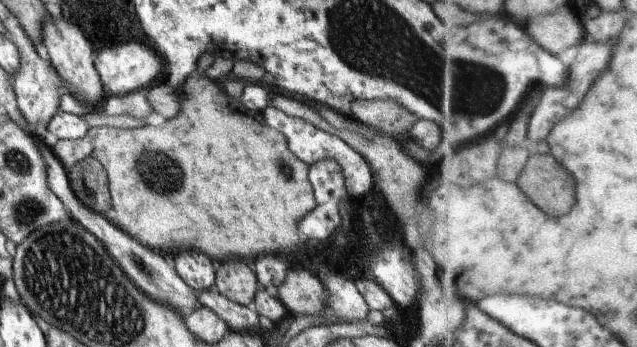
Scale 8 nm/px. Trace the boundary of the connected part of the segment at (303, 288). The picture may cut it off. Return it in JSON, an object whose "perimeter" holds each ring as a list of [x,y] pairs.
{"perimeter":[[[293,268],[287,269],[281,286],[277,286],[275,296],[278,296],[291,315],[313,315],[323,311],[327,290],[316,271],[310,274],[304,268]]]}

